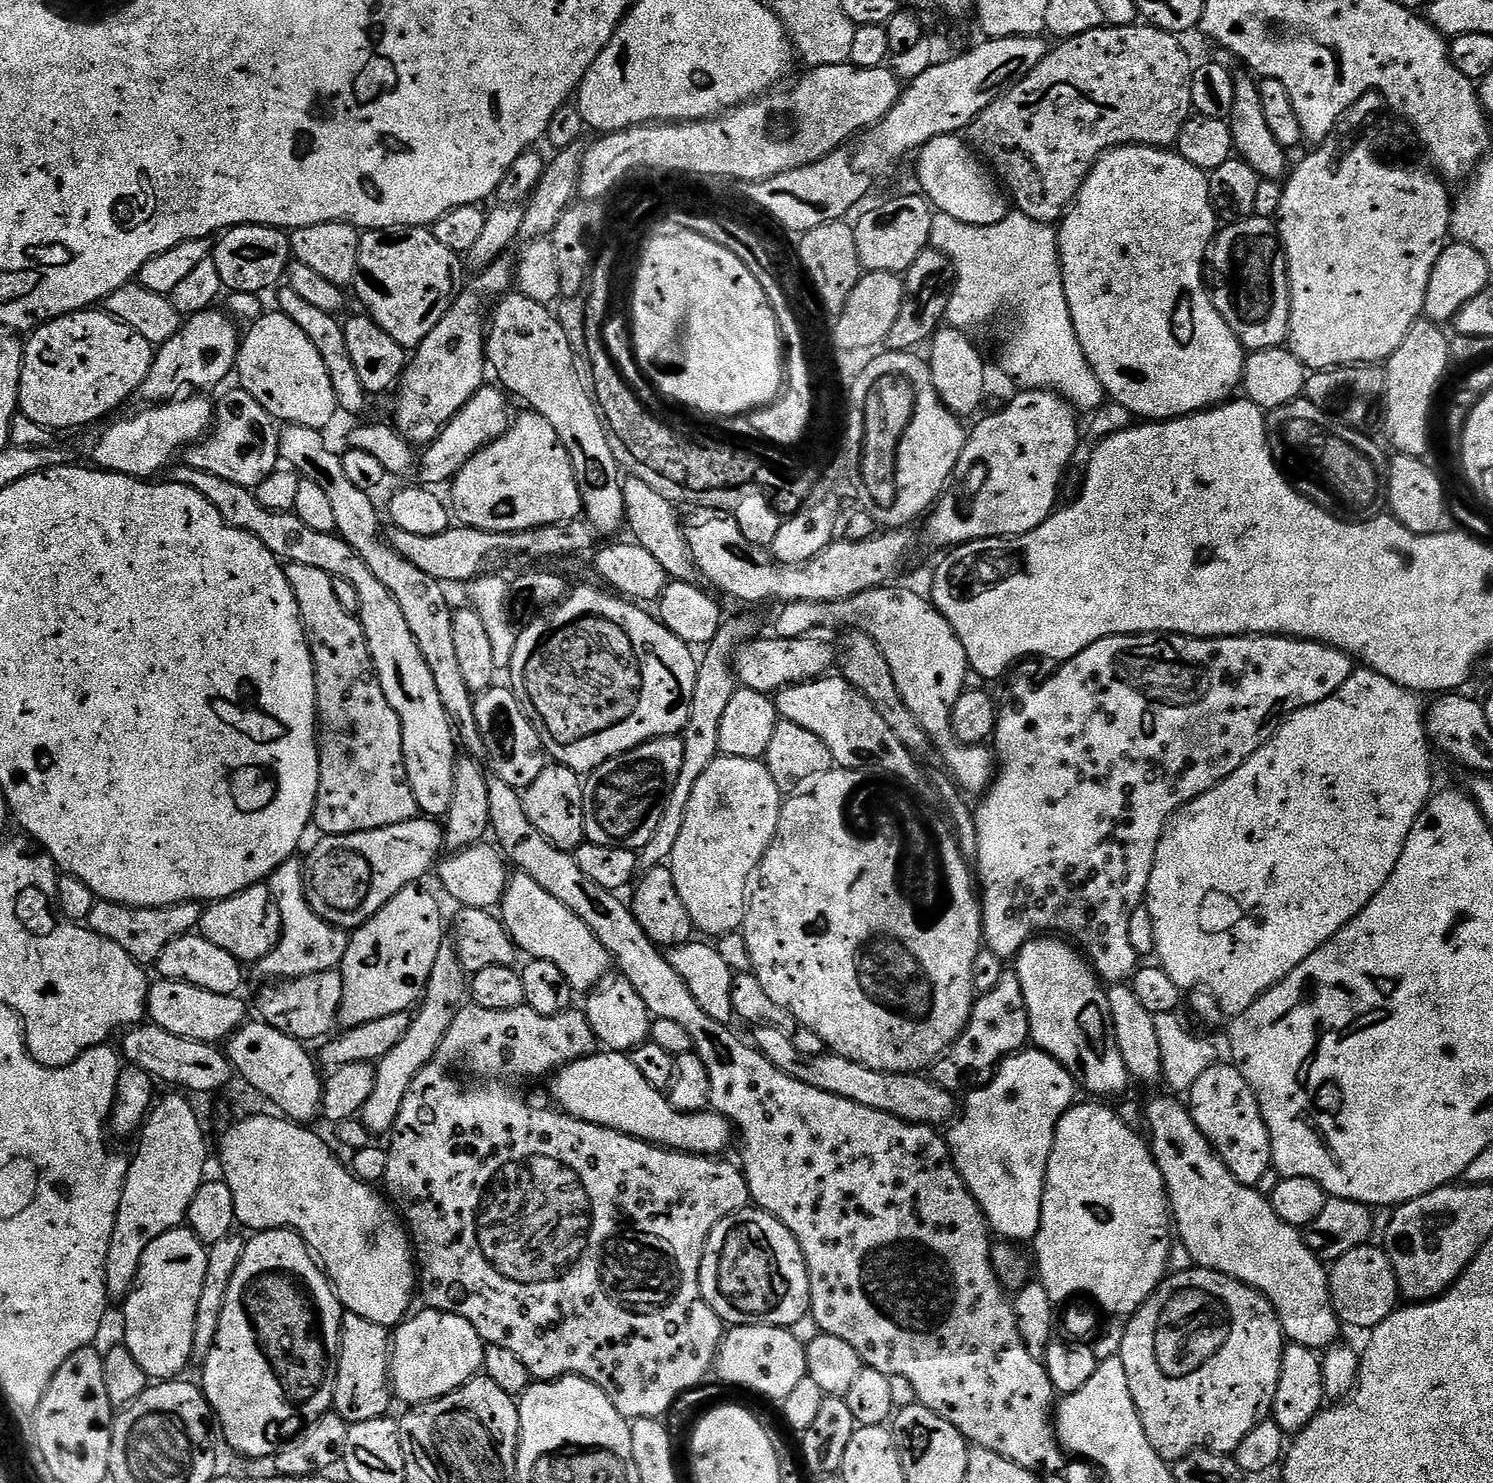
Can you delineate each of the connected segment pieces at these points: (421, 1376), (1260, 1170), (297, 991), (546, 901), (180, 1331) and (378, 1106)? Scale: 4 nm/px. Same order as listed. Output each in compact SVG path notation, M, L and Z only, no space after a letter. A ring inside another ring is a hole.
M423 1310L415 1316L409 1315L404 1323L395 1329L392 1340L392 1362L390 1365L390 1383L395 1399L404 1406L427 1404L462 1387L484 1367L485 1343L480 1339L478 1330L466 1322L466 1318L449 1312Z
M1217 1062L1210 1066L1210 1070L1206 1070L1206 1074L1202 1074L1202 1078L1198 1078L1198 1082L1194 1082L1191 1092L1187 1093L1186 1104L1198 1130L1202 1130L1202 1134L1211 1142L1212 1149L1220 1155L1220 1161L1228 1167L1230 1174L1234 1174L1238 1182L1255 1186L1262 1174L1266 1174L1266 1170L1272 1167L1272 1139L1262 1118L1258 1098L1246 1078L1242 1078L1240 1071L1231 1063Z
M339 970L310 974L297 980L272 982L264 987L268 988L261 990L256 1008L260 1011L259 1019L274 1030L282 1030L282 1034L295 1040L309 1042L323 1041L333 1031L331 1028L337 1027L342 1006L342 974Z
M517 871L509 879L502 901L503 908L504 927L511 934L513 945L519 951L521 948L525 957L554 962L554 966L566 974L566 982L570 982L573 993L591 993L609 975L607 972L613 971L612 955L606 946L602 946L602 942L598 942L598 938L594 938L590 926L586 926L586 922L582 922L574 910L562 906L554 894L546 894L546 890L542 890L542 886L538 886L538 882L534 882L534 878L525 872Z
M181 1226L162 1234L162 1238L154 1238L150 1246L146 1246L146 1254L142 1254L140 1269L136 1275L136 1283L128 1299L123 1301L124 1308L124 1340L123 1347L134 1354L138 1366L146 1370L149 1381L163 1382L174 1380L185 1375L188 1364L193 1363L194 1350L194 1318L198 1318L198 1298L202 1298L202 1286L206 1282L206 1262L208 1248L192 1233L192 1229Z
M445 942L438 950L438 958L434 958L434 970L428 979L428 986L415 1009L406 1034L402 1034L402 1042L398 1042L398 1046L394 1046L390 1054L386 1054L386 1058L375 1065L374 1094L370 1094L358 1117L367 1126L369 1133L391 1133L396 1125L398 1110L402 1110L402 1098L406 1098L406 1090L410 1090L410 1082L414 1082L418 1070L432 1063L438 1046L444 1041L446 1030L450 1030L450 1022L454 1022L454 1018L464 1007L469 992L470 976L458 958L455 943Z

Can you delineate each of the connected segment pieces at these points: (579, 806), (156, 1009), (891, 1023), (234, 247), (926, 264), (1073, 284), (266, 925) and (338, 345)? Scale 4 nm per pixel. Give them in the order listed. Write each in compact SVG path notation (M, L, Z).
M549 763L530 782L530 786L523 789L524 809L526 818L534 822L534 827L544 835L554 846L563 852L575 853L586 837L586 814L584 813L584 780L581 773L570 770L565 764Z
M157 979L148 990L147 1019L178 1038L190 1038L203 1044L219 1045L227 1041L245 1023L244 1004L240 998L214 994L182 981Z
M833 767L831 772L827 772L807 792L787 797L781 803L778 830L750 881L742 931L746 938L746 946L750 946L752 972L758 978L758 982L762 982L766 994L770 994L770 999L778 1002L778 1006L790 1010L790 1014L794 1014L794 1018L798 1018L802 1026L814 1030L814 1034L818 1034L818 1038L822 1038L825 1046L835 1055L850 1058L850 1062L858 1062L870 1070L916 1074L935 1064L952 1047L952 1043L963 1034L965 1026L968 1025L974 1003L974 958L978 958L982 947L984 930L982 908L978 903L977 893L974 891L974 876L970 871L969 861L960 851L951 827L939 827L939 832L944 841L942 848L947 871L954 877L954 890L950 892L948 886L932 886L934 890L920 892L920 900L916 900L912 905L907 904L905 900L900 900L895 886L897 858L895 844L884 838L879 838L878 842L852 840L851 835L845 831L843 807L849 791L853 789L860 775L859 771L853 771L851 768Z
M243 224L229 228L215 241L210 259L218 266L218 274L222 274L222 282L229 293L264 294L267 288L275 289L285 279L288 265L294 257L292 242L285 229L271 228L265 224Z
M931 246L912 263L906 273L904 301L902 310L890 326L890 334L886 334L884 344L890 352L910 352L920 350L936 335L948 311L948 303L952 297L952 286L956 282L956 271L946 254Z
M1125 144L1122 148L1111 148L1096 161L1092 172L1072 207L1064 214L1058 224L1058 243L1060 246L1060 269L1066 290L1066 302L1070 306L1070 318L1074 322L1074 334L1078 334L1078 342L1082 346L1082 354L1086 354L1086 362L1098 374L1098 382L1102 382L1109 401L1121 404L1133 417L1144 422L1174 420L1177 416L1192 416L1217 404L1233 399L1232 392L1241 387L1244 378L1244 361L1246 350L1240 345L1240 339L1230 330L1230 326L1216 309L1215 299L1210 295L1210 288L1204 285L1204 259L1210 256L1210 249L1218 231L1216 208L1210 198L1208 185L1209 173L1203 172L1194 162L1186 162L1179 151L1166 148L1150 148L1146 144Z
M267 883L255 884L225 900L209 903L200 919L198 932L221 950L226 950L245 965L255 965L274 946L280 937L282 918L270 894Z
M290 286L281 287L279 292L279 311L287 314L290 322L295 322L305 332L306 338L310 338L310 342L314 342L314 346L318 346L318 354L322 354L322 362L326 362L326 370L330 374L330 382L334 386L339 411L341 413L362 411L367 406L370 396L364 391L362 381L358 378L358 370L354 370L350 350L346 350L343 323L333 313L318 310L318 306L310 306L310 302L306 302L306 298L302 298L302 294L298 294L298 290L294 290Z

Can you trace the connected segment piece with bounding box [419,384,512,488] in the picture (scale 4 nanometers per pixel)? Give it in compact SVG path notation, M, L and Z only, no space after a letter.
M484 385L476 392L474 398L444 427L438 438L425 449L424 464L420 468L419 483L423 487L437 487L436 484L445 484L451 481L462 466L466 464L486 445L504 435L512 421L510 414L509 397L499 388Z

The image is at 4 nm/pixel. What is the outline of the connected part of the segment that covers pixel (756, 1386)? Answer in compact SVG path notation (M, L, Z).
M742 1324L733 1327L720 1343L720 1352L716 1355L714 1372L728 1384L737 1384L738 1387L749 1388L750 1391L757 1392L760 1396L769 1396L776 1402L782 1402L786 1394L794 1390L794 1385L802 1382L802 1378L808 1374L804 1349L805 1345L799 1344L792 1331L787 1328L775 1328L765 1324Z

